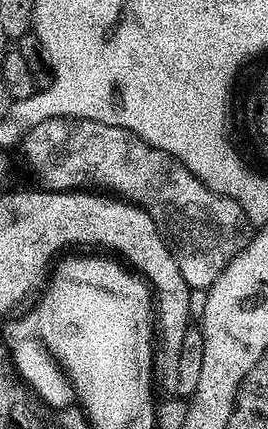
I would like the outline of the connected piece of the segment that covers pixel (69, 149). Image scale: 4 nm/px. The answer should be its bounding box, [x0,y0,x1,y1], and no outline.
[23,117,251,291]

